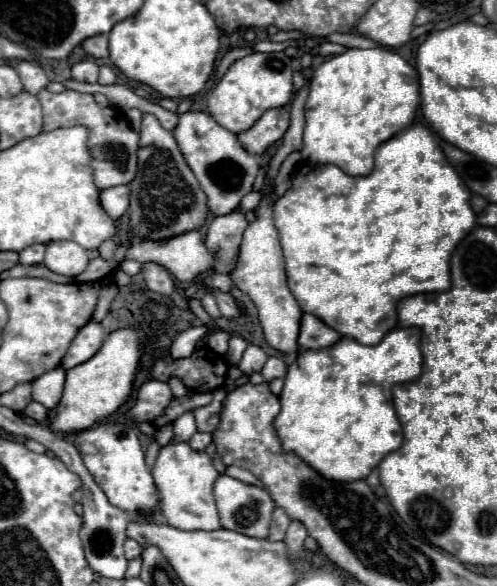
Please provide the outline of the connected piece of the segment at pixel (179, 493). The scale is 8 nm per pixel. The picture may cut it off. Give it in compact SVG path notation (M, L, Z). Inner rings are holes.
M171 441L165 447L161 447L151 473L161 497L161 513L171 527L185 531L215 531L221 527L213 499L213 483L219 477L219 473L215 471L213 461L205 451L191 449L187 441Z

